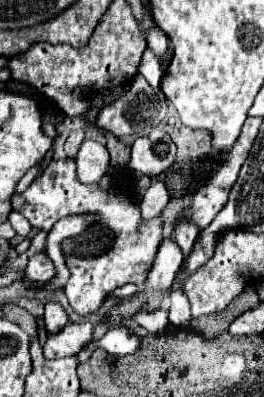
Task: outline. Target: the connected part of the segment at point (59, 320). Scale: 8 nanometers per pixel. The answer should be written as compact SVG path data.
M48 302L46 310L44 310L44 324L48 334L56 334L58 330L62 330L68 324L68 314L66 310L58 304L58 302Z

